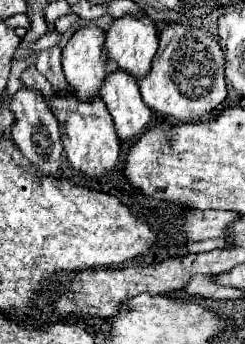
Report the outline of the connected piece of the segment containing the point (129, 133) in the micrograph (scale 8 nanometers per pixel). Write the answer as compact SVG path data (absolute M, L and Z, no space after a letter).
M122 71L108 75L100 97L106 103L108 113L112 115L120 141L134 141L148 129L152 111L142 103L140 87L134 77Z

